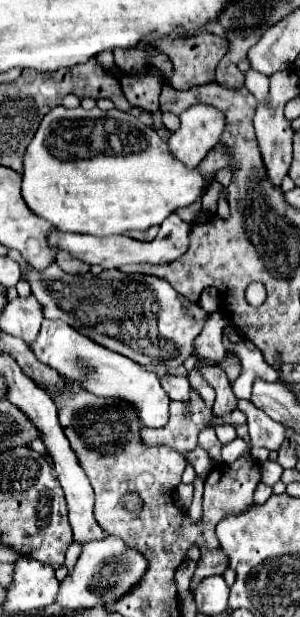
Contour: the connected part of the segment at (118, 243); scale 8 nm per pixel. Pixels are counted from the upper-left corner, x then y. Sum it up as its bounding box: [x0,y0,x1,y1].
[48,215,190,269]

